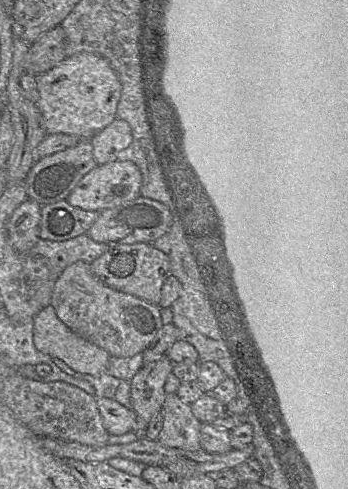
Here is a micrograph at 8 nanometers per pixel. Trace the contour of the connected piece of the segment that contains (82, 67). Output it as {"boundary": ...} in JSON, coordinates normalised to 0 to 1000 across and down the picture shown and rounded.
{"boundary":[[[230,106],[103,157],[109,219],[135,274],[201,274],[259,286],[333,243],[348,170],[296,117]]]}

